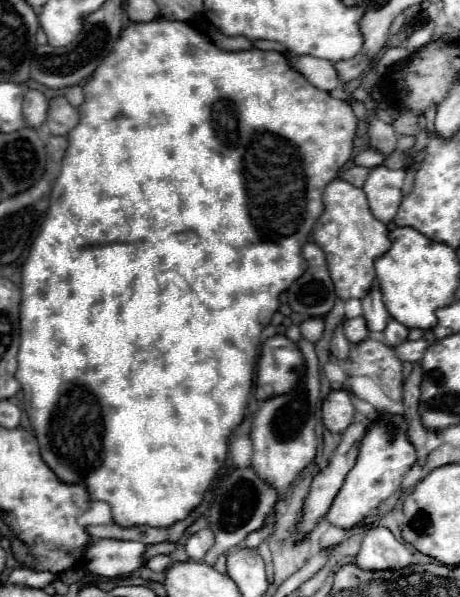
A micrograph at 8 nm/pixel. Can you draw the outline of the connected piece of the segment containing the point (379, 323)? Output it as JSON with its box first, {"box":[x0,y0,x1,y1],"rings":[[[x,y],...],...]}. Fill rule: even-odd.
{"box":[361,288,389,332],"rings":[[[373,288],[361,302],[363,302],[363,318],[367,322],[369,332],[383,332],[389,322],[389,312],[381,302],[381,292]]]}

